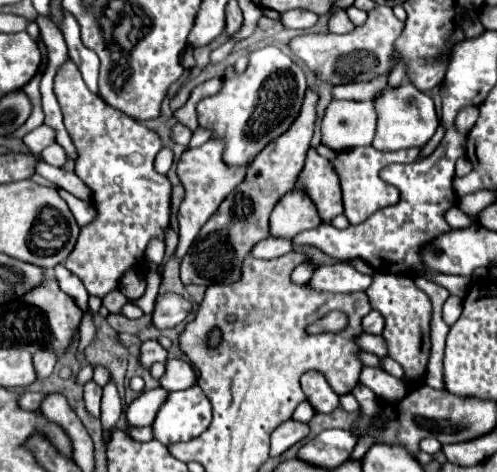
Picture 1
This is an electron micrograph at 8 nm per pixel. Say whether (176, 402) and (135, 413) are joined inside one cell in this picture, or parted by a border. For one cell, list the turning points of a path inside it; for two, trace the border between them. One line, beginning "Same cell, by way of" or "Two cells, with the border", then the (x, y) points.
Two cells, with the border (151, 426), (154, 423), (154, 418), (157, 416), (158, 410), (161, 408), (161, 405), (166, 401), (168, 391)

